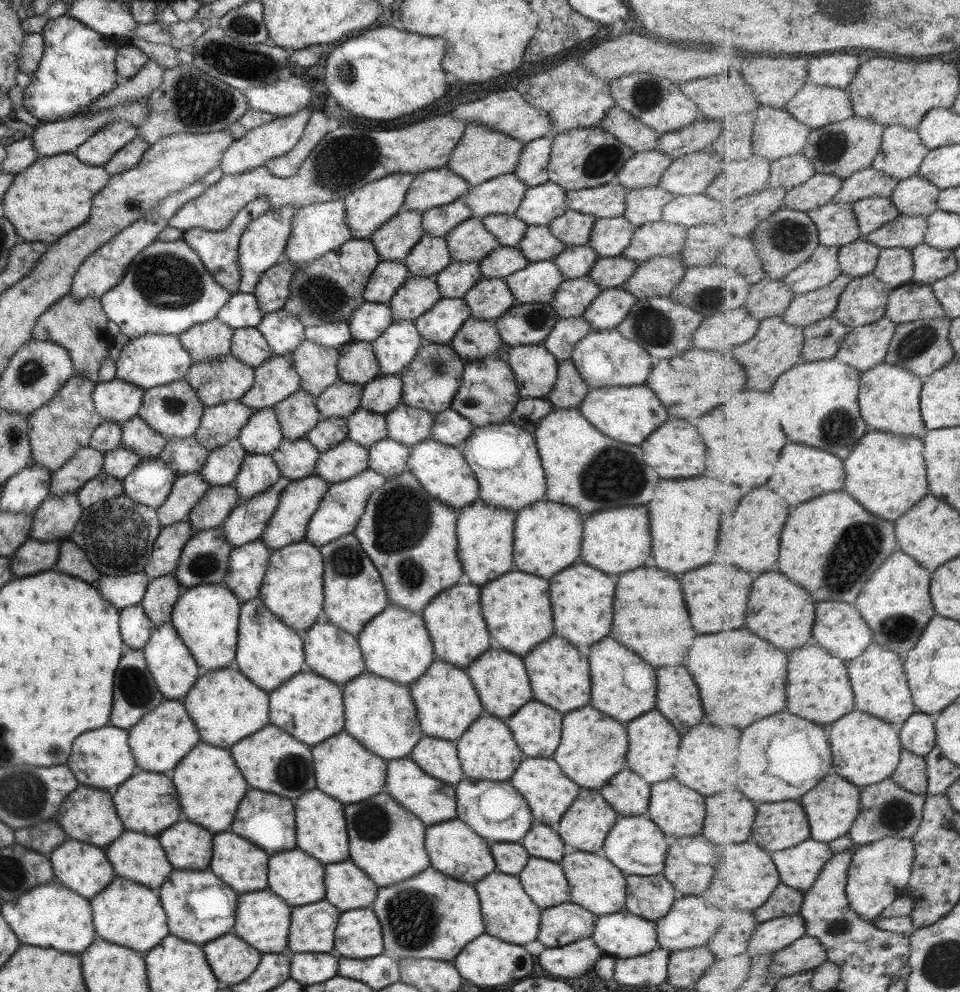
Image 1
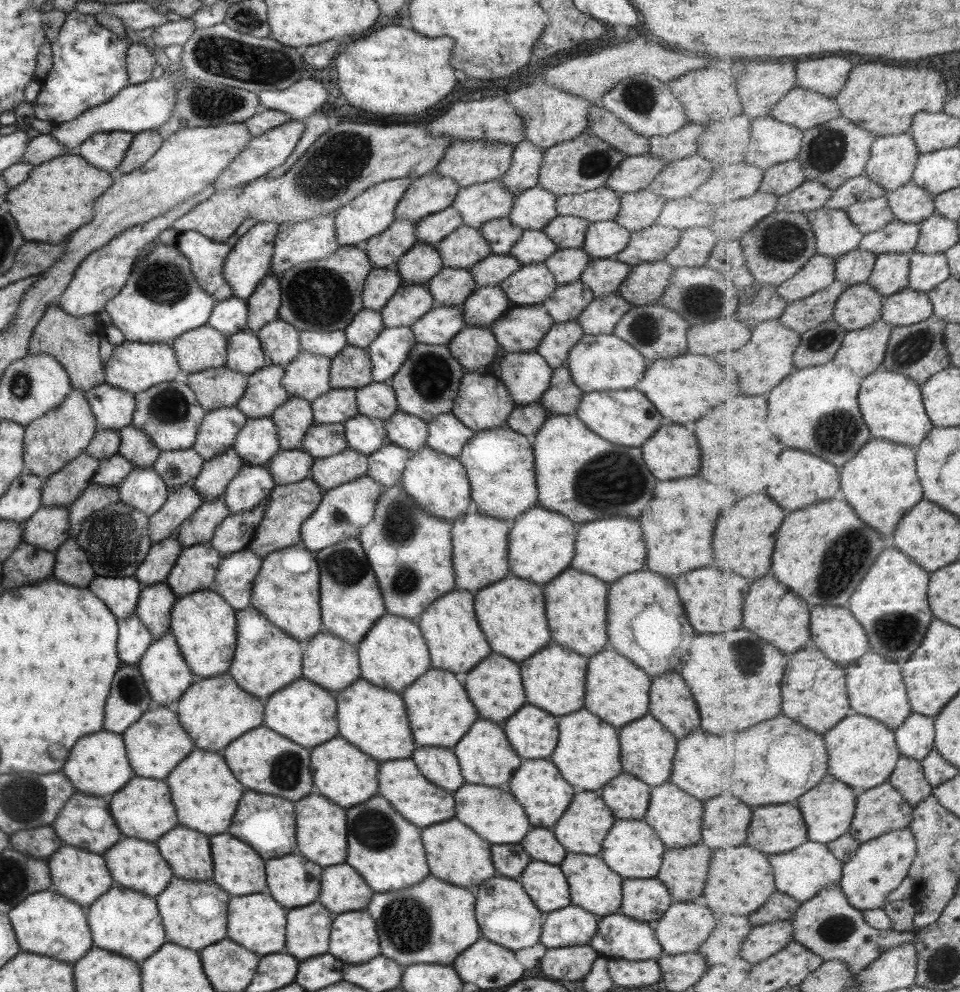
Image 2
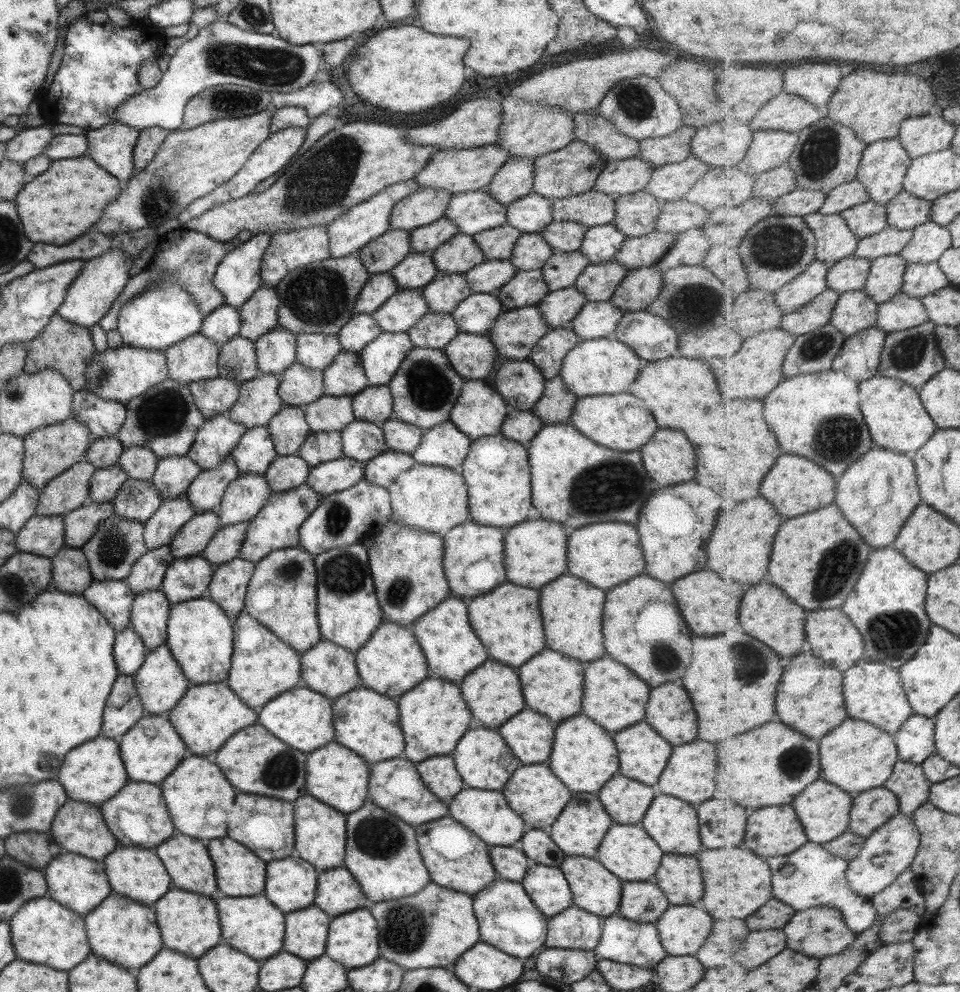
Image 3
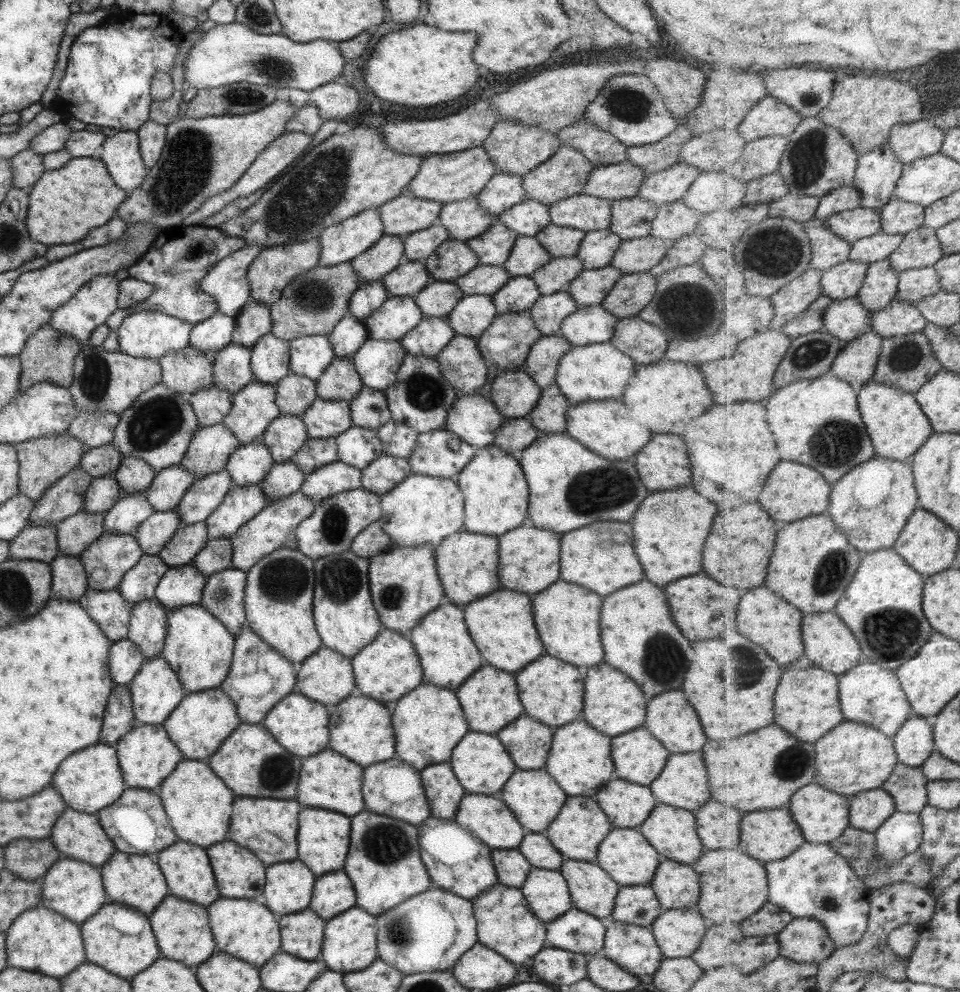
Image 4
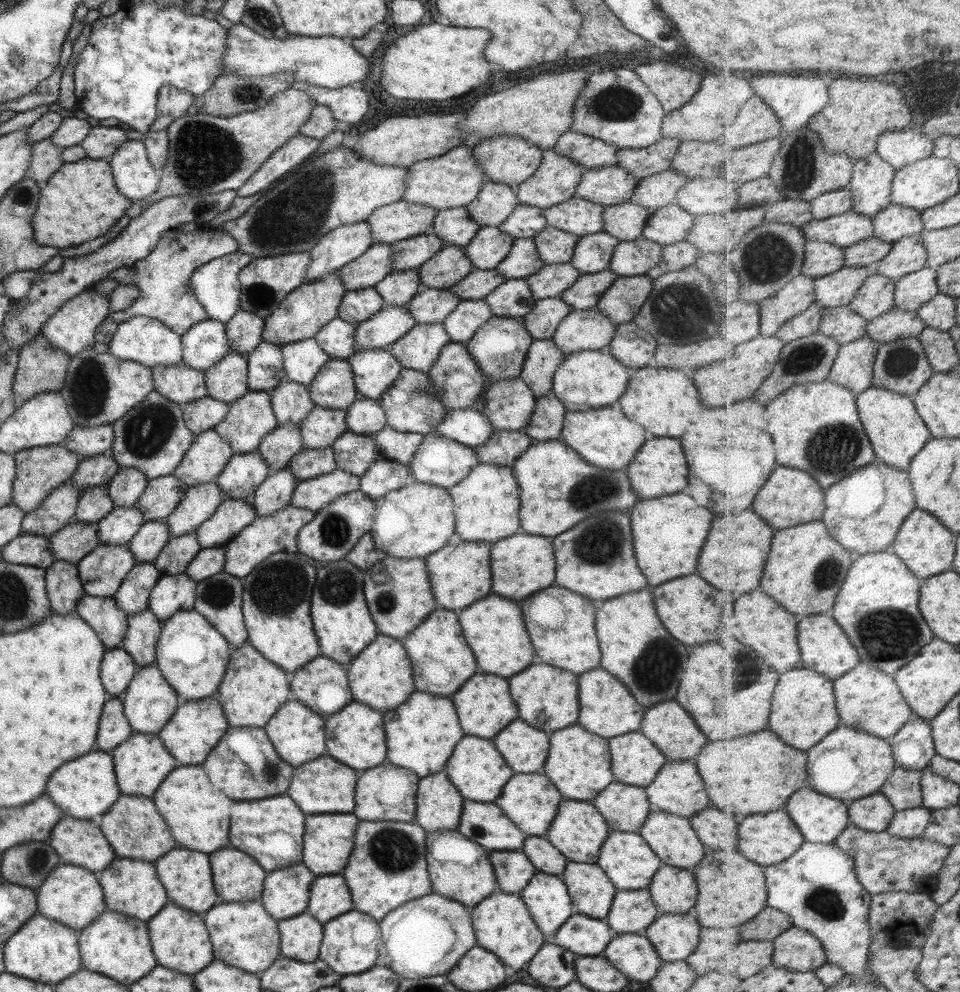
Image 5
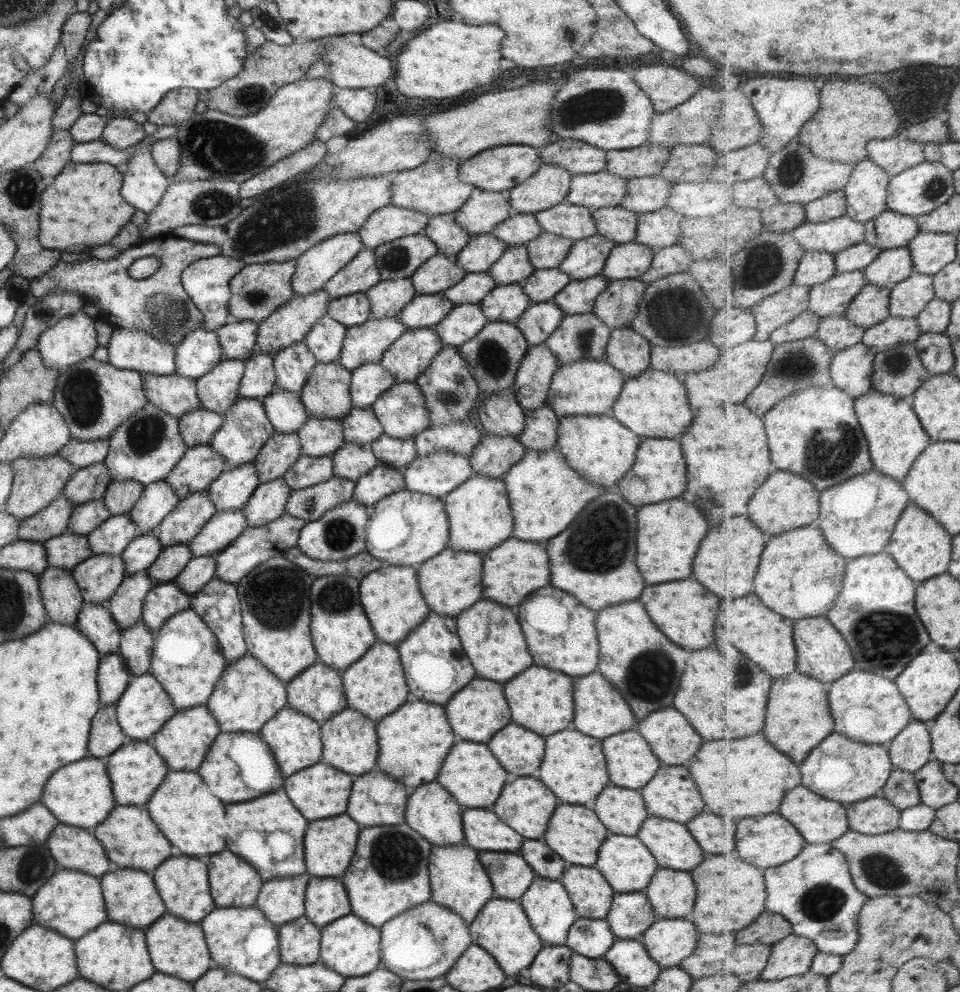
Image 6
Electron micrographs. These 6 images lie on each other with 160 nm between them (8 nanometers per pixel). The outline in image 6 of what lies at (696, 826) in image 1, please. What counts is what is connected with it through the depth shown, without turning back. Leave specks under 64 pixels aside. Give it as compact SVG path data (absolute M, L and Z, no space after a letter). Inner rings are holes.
M648 816L634 836L652 854L659 867L689 872L705 857L687 828L666 818Z

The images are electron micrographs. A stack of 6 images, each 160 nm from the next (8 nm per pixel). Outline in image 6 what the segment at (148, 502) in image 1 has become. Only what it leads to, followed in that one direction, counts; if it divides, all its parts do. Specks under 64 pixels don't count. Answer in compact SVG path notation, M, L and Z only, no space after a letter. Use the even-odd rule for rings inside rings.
M118 514L105 519L87 535L90 552L95 554L120 555L125 546L138 535L137 527L127 514Z

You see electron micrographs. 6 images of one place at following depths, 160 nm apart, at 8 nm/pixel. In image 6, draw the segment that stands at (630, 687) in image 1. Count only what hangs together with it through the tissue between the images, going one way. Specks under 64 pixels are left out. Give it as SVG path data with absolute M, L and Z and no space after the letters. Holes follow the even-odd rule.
M599 672L586 674L573 679L573 729L585 736L596 738L599 741L612 734L633 728L633 713L629 706L621 700L617 690L613 690L610 682Z

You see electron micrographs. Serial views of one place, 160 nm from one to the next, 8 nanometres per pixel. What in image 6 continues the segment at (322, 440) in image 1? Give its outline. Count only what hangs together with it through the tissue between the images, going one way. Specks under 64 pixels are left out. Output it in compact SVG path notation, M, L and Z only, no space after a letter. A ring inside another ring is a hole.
M301 454L281 479L293 491L325 482L332 477L332 473L330 457L312 458Z

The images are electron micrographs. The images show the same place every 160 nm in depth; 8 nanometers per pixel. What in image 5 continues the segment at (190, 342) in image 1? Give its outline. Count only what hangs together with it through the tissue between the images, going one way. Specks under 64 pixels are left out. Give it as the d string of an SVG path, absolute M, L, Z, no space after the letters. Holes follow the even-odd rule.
M183 362L173 366L152 366L150 377L155 393L173 405L185 405L191 400L204 398L207 394L203 371L193 370Z

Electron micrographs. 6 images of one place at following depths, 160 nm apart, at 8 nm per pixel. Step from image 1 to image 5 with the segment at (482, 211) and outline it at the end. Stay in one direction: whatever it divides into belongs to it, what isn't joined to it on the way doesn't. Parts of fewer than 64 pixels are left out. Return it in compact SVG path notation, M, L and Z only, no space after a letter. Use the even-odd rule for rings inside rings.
M459 207L436 211L430 231L445 244L463 249L478 228L465 207Z

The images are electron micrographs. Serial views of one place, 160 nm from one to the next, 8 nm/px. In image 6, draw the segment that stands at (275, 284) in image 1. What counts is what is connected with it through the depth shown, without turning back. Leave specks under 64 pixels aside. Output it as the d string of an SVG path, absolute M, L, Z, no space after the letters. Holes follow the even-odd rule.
M250 320L234 321L220 326L216 335L222 360L245 361L256 352L257 324Z

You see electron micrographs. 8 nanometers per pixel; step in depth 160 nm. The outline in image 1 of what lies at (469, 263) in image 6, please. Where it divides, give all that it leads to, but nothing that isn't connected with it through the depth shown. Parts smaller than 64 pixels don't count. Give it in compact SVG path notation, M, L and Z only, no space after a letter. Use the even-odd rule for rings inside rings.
M489 214L480 218L483 228L492 234L498 246L517 247L528 227L522 220L515 218L514 214Z

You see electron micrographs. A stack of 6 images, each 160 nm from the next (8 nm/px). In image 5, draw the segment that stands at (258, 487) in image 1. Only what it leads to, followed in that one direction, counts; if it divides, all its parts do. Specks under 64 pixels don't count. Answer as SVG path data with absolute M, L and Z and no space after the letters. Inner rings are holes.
M223 498L213 511L213 514L204 520L195 531L195 537L201 549L222 547L231 541L237 534L245 529L250 522L254 522L256 514L252 507L250 499L233 500L232 498Z

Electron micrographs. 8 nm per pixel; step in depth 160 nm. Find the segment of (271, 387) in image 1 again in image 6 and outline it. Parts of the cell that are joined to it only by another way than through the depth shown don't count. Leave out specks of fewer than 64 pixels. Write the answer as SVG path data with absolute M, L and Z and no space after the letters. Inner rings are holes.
M238 398L222 416L221 427L213 434L209 445L211 450L219 454L219 457L225 461L227 469L233 469L252 462L257 457L258 450L274 432L259 399Z

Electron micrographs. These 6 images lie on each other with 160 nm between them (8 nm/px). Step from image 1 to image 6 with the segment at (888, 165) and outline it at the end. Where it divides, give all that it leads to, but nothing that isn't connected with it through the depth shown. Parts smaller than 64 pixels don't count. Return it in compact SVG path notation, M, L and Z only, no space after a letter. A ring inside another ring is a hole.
M865 159L855 166L846 192L846 215L857 222L867 222L885 213L888 209L889 185L892 177L887 171Z

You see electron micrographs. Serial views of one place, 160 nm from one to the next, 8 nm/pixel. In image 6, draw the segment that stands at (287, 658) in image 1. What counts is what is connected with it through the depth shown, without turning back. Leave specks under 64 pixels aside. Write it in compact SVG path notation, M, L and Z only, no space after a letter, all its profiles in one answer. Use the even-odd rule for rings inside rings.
M246 654L235 662L226 663L204 705L209 714L213 715L220 732L257 733L265 722L287 705L285 687L256 658Z

